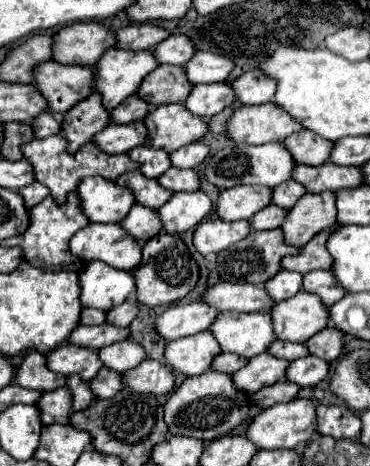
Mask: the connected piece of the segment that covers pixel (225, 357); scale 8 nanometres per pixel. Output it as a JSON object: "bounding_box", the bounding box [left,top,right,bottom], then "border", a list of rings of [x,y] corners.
{"bounding_box":[212,352,248,374],"border":[[[224,352],[224,354],[220,354],[216,358],[216,362],[212,364],[212,370],[220,370],[220,372],[226,372],[226,374],[234,374],[240,368],[244,368],[246,364],[248,364],[248,358],[238,356],[238,354],[232,354],[232,352]]]}

